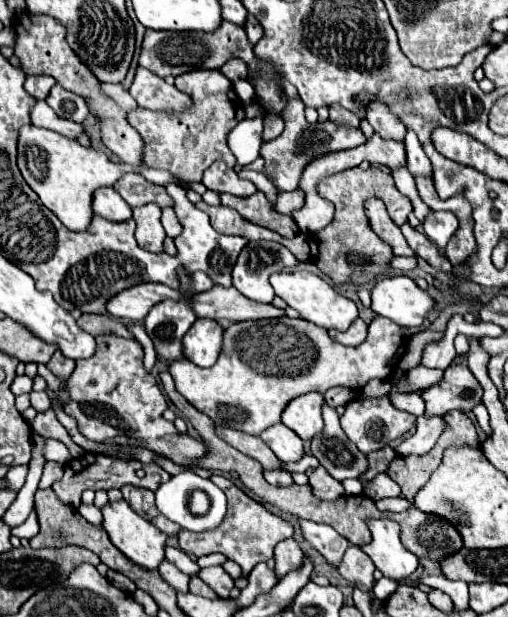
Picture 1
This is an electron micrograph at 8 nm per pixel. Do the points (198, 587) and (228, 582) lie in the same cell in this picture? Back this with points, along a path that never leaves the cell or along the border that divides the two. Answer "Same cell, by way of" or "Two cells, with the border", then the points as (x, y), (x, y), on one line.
Two cells, with the border (198, 576), (200, 577), (200, 579), (202, 579), (202, 581), (205, 581), (219, 595), (219, 598)

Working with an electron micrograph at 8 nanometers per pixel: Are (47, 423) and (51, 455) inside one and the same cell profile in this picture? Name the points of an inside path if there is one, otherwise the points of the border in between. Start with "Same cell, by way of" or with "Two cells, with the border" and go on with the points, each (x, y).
Two cells, with the border (48, 439), (58, 440), (66, 444), (71, 453), (72, 458)

